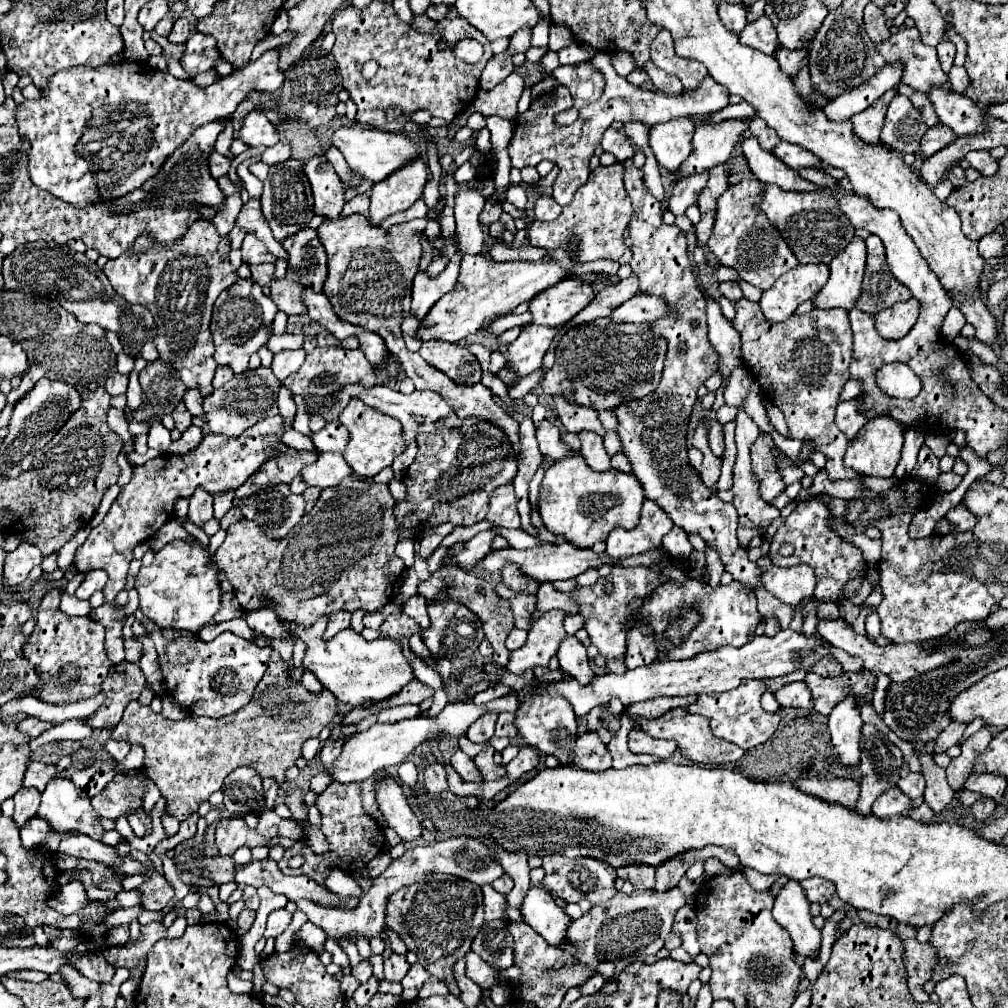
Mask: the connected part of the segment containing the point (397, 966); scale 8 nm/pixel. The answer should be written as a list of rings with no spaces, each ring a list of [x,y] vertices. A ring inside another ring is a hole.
[[[392,954],[388,960],[384,960],[384,978],[388,982],[400,982],[408,970],[410,970],[410,964],[402,954]]]

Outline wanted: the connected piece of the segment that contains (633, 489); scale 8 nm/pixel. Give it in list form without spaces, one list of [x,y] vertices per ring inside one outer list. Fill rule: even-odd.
[[[568,456],[546,470],[540,484],[540,518],[552,534],[566,536],[578,548],[592,548],[594,542],[606,540],[614,528],[634,528],[640,520],[644,490],[634,472],[610,468],[596,472],[586,466],[582,456]]]

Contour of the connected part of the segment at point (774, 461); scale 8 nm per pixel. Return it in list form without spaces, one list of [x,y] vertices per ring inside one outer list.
[[[760,432],[756,442],[752,442],[750,446],[752,470],[760,482],[760,498],[764,502],[772,502],[786,486],[778,470],[778,458],[774,452],[776,452],[776,444],[772,436],[766,432]]]

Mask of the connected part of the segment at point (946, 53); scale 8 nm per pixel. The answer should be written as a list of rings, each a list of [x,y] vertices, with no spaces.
[[[940,42],[940,46],[936,46],[936,50],[938,50],[938,60],[942,64],[942,70],[948,74],[953,66],[956,48],[952,42]]]

